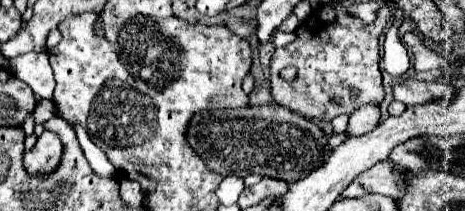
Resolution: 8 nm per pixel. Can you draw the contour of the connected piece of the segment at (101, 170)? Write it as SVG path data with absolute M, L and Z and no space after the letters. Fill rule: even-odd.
M72 124L72 128L74 128L76 136L78 136L78 142L80 142L80 146L82 146L84 154L86 154L86 160L88 160L90 168L92 168L98 176L104 176L104 178L108 178L108 176L118 176L118 170L112 166L112 162L106 158L106 154L104 154L98 146L92 144L90 136L82 130L82 126L80 126L80 124Z

